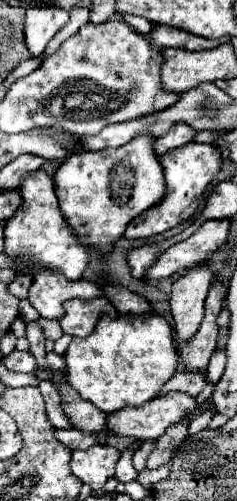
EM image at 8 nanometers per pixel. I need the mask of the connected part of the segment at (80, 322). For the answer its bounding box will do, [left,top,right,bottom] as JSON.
[59,297,119,337]

